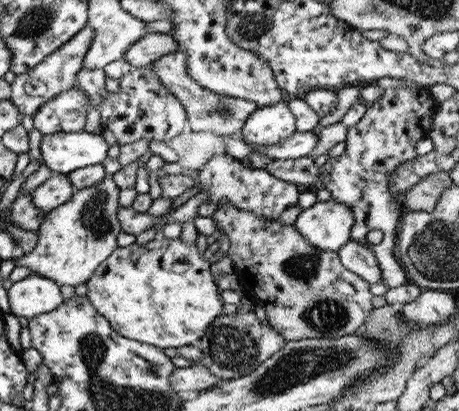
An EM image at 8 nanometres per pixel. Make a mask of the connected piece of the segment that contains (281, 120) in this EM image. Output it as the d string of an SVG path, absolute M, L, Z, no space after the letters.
M280 101L267 107L257 107L251 112L238 136L246 144L272 146L291 136L296 130L294 124L294 116L286 101Z

